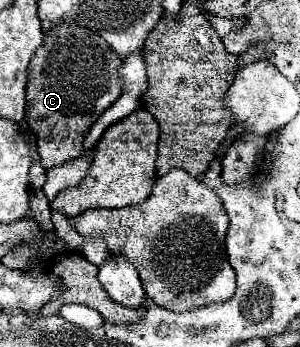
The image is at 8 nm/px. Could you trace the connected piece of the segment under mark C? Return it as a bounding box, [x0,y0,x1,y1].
[26,25,120,171]

